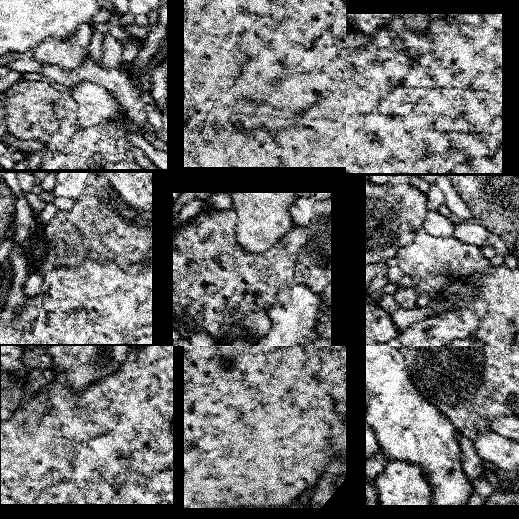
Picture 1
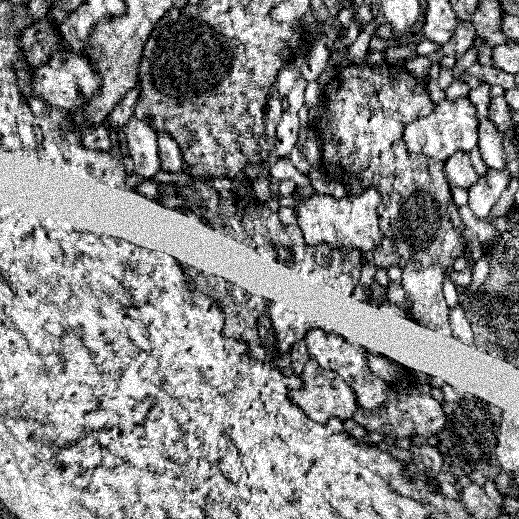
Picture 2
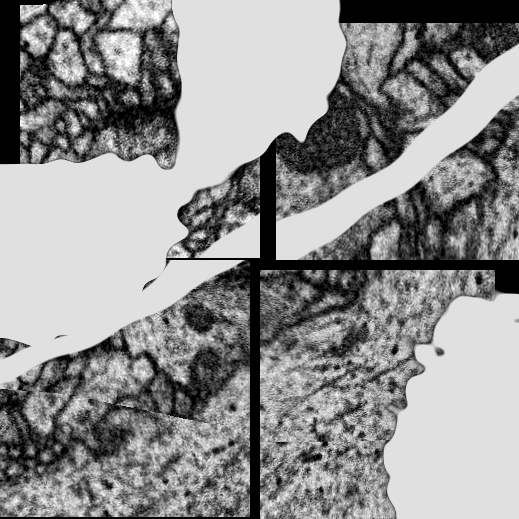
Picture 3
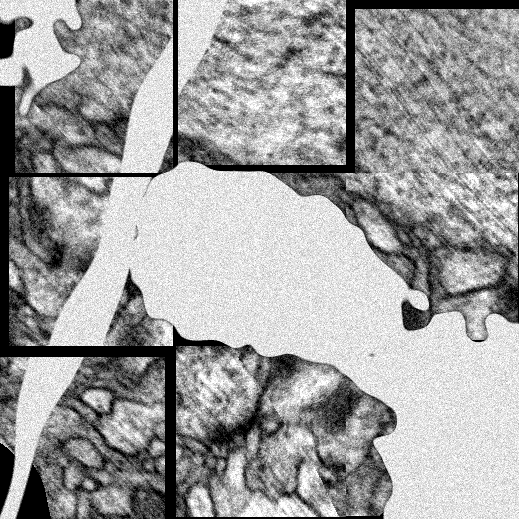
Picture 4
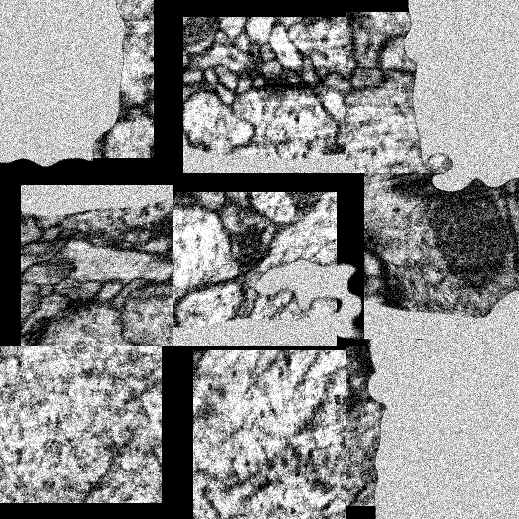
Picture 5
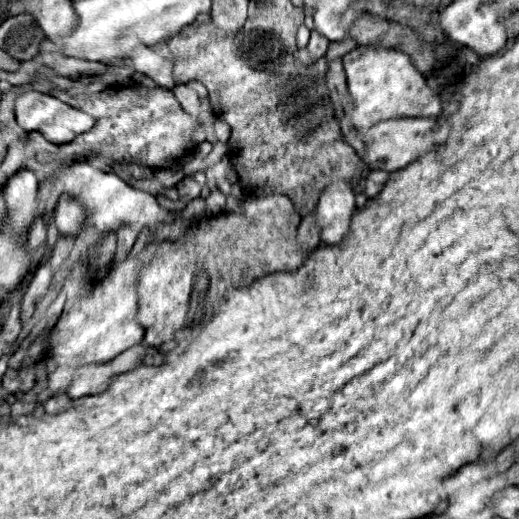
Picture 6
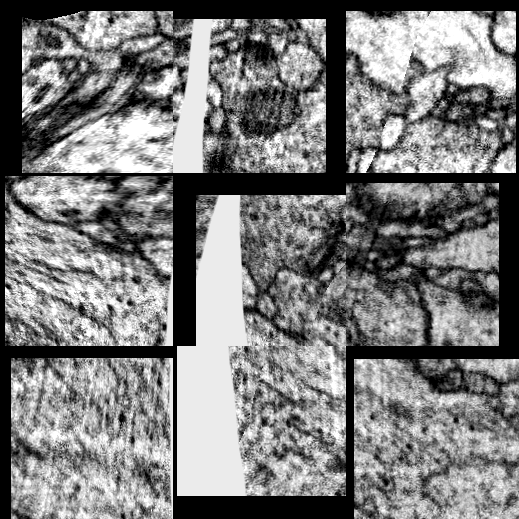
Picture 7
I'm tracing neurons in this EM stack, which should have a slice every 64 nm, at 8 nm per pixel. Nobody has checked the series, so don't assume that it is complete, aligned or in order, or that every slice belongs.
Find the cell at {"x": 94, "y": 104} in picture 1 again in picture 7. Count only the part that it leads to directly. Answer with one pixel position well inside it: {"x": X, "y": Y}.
{"x": 298, "y": 66}

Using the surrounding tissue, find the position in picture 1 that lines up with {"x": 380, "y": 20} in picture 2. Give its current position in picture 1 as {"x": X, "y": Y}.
{"x": 143, "y": 26}

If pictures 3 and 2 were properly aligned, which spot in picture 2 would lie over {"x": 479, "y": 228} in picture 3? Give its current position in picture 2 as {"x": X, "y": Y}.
{"x": 53, "y": 127}

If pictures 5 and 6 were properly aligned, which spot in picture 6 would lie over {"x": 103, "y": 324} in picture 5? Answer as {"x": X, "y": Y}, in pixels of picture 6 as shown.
{"x": 113, "y": 308}

